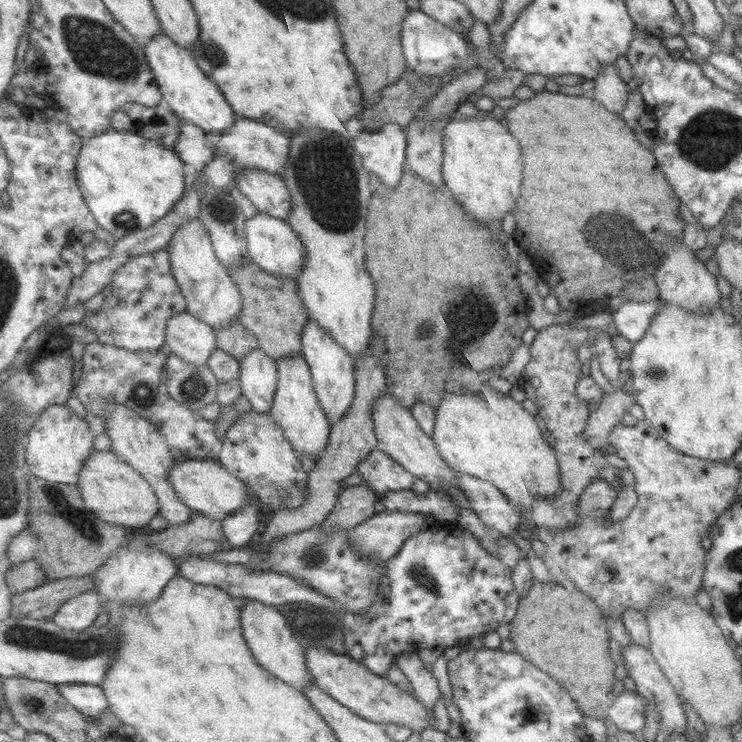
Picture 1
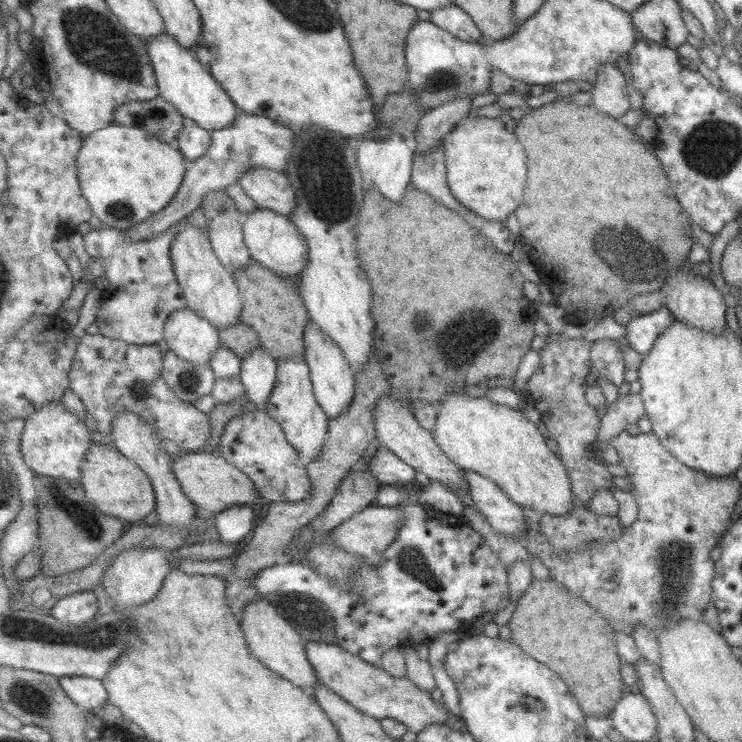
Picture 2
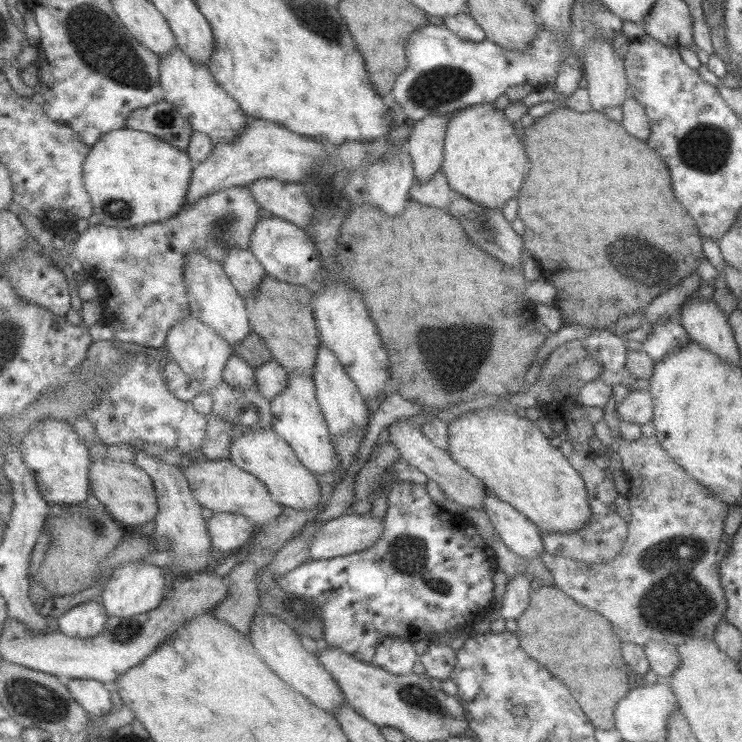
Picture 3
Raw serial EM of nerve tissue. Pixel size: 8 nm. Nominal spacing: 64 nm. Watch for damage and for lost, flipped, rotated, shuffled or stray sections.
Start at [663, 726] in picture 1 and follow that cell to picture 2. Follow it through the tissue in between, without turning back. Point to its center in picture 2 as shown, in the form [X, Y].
[676, 732]

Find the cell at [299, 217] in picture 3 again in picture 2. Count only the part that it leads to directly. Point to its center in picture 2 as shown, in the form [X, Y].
[270, 189]

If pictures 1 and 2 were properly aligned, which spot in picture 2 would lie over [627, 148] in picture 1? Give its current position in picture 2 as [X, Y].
[631, 157]

